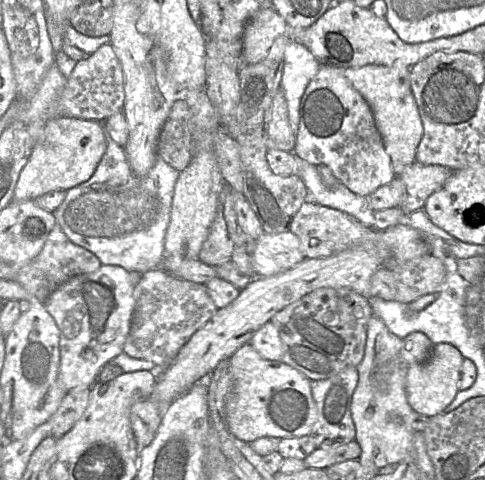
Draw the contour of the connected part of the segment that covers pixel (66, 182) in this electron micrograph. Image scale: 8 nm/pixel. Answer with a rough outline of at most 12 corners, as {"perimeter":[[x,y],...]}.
{"perimeter":[[49,119],[13,201],[88,180],[106,147],[103,121]]}

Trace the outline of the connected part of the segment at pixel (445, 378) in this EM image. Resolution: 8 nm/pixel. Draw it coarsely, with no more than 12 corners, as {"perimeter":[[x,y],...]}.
{"perimeter":[[438,343],[406,374],[409,405],[433,417],[459,391],[463,355]]}

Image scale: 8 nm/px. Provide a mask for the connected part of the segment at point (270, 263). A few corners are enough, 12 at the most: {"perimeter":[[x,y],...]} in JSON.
{"perimeter":[[290,230],[255,242],[256,276],[269,277],[303,259]]}

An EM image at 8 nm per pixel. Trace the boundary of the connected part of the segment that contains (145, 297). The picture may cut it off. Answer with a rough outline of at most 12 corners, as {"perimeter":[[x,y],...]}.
{"perimeter":[[142,274],[123,351],[169,366],[217,310],[204,284]]}

